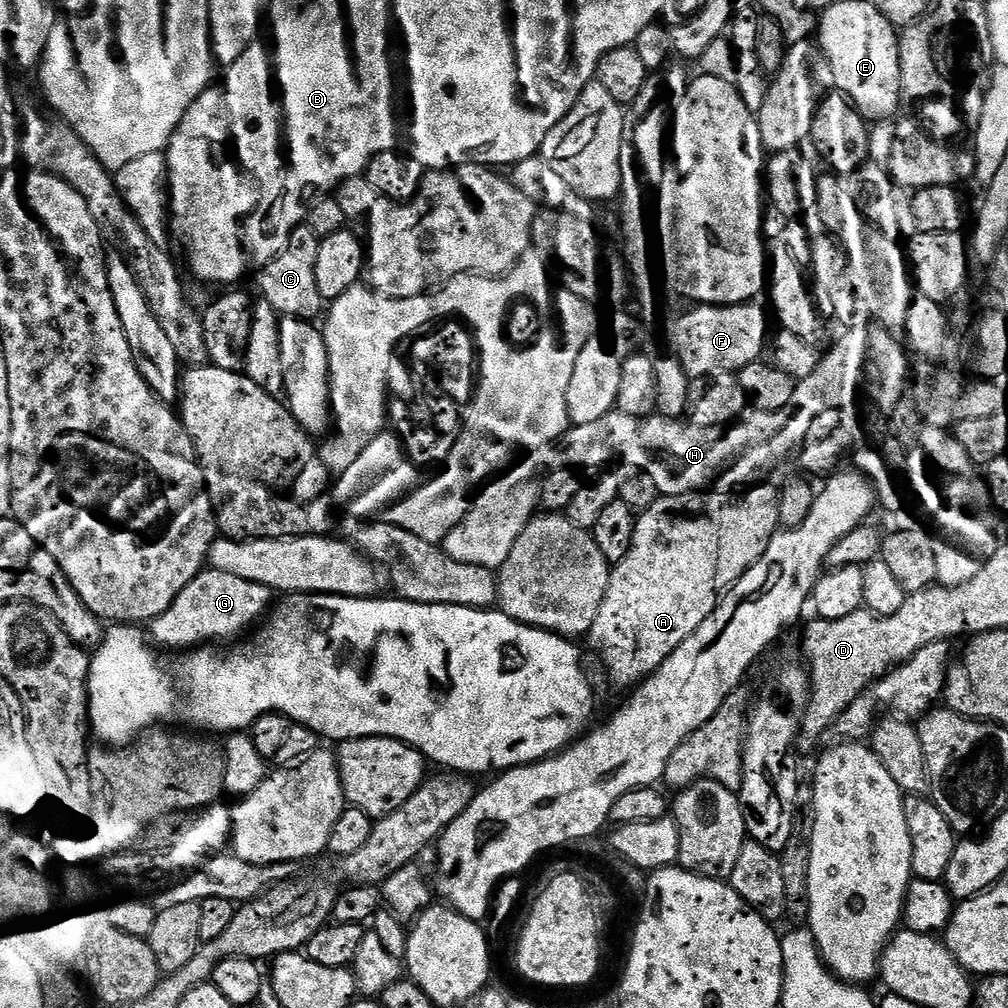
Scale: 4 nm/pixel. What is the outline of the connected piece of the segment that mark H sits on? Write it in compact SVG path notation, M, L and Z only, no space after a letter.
M879 326L854 328L845 331L843 335L841 340L839 337L821 355L820 364L814 370L814 374L797 383L794 398L790 398L790 402L786 402L786 406L782 406L782 410L777 412L752 410L739 422L725 428L698 428L683 419L669 420L668 417L659 414L631 416L619 410L602 414L602 418L597 418L594 422L572 424L560 439L546 446L531 449L525 455L528 456L525 460L517 459L507 471L489 479L475 493L474 499L468 505L466 518L462 518L462 522L458 522L458 526L454 526L454 530L450 530L450 534L446 534L446 538L442 541L444 553L454 558L454 562L498 570L506 562L506 558L510 558L510 550L514 550L518 534L522 534L522 530L526 530L526 526L532 521L532 517L537 515L540 505L540 483L552 472L581 470L580 468L604 470L607 469L604 468L607 464L612 464L611 466L625 464L638 466L638 470L646 470L646 474L654 478L654 486L658 486L662 496L677 496L705 490L740 490L771 477L768 475L779 464L786 463L791 456L793 459L804 445L804 439L810 430L810 422L814 422L818 414L826 414L826 410L848 410L855 402L856 391L860 387L864 387L865 394L872 399L869 401L875 407L885 414L891 414L903 400L906 400L906 393L910 388L909 353L905 345L888 329Z

